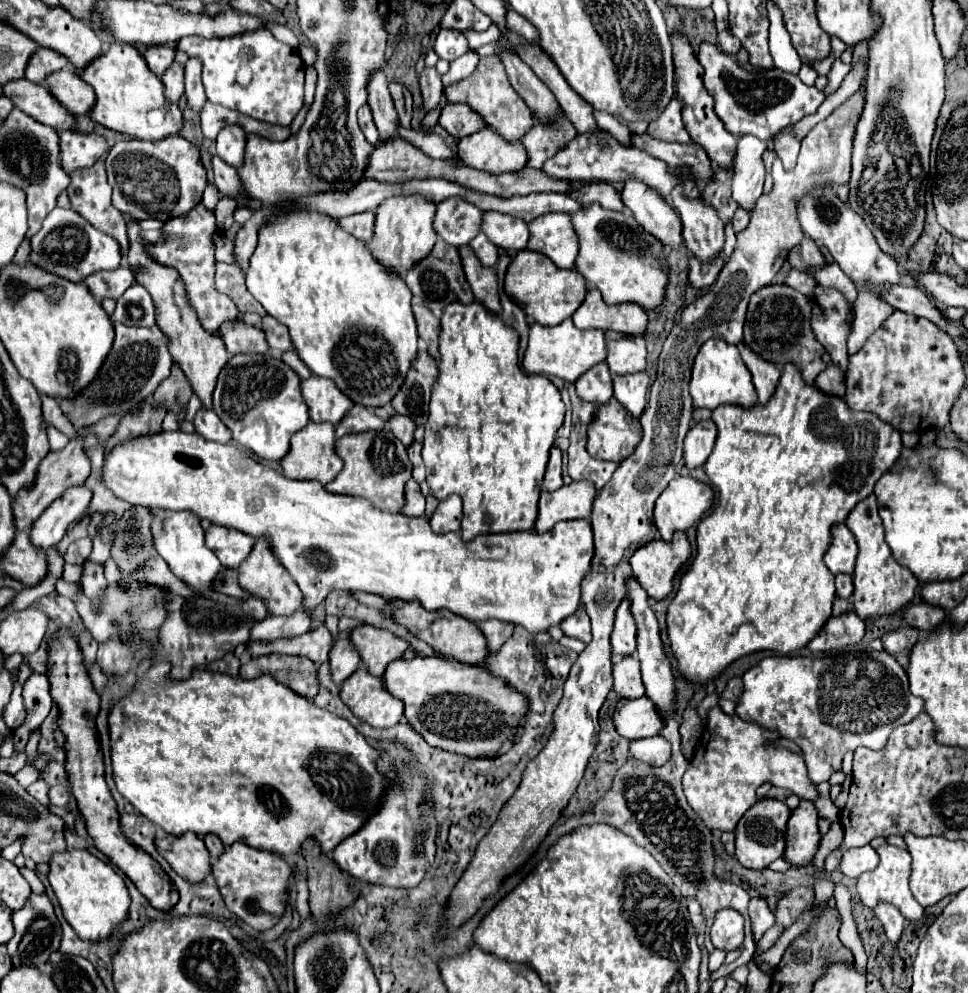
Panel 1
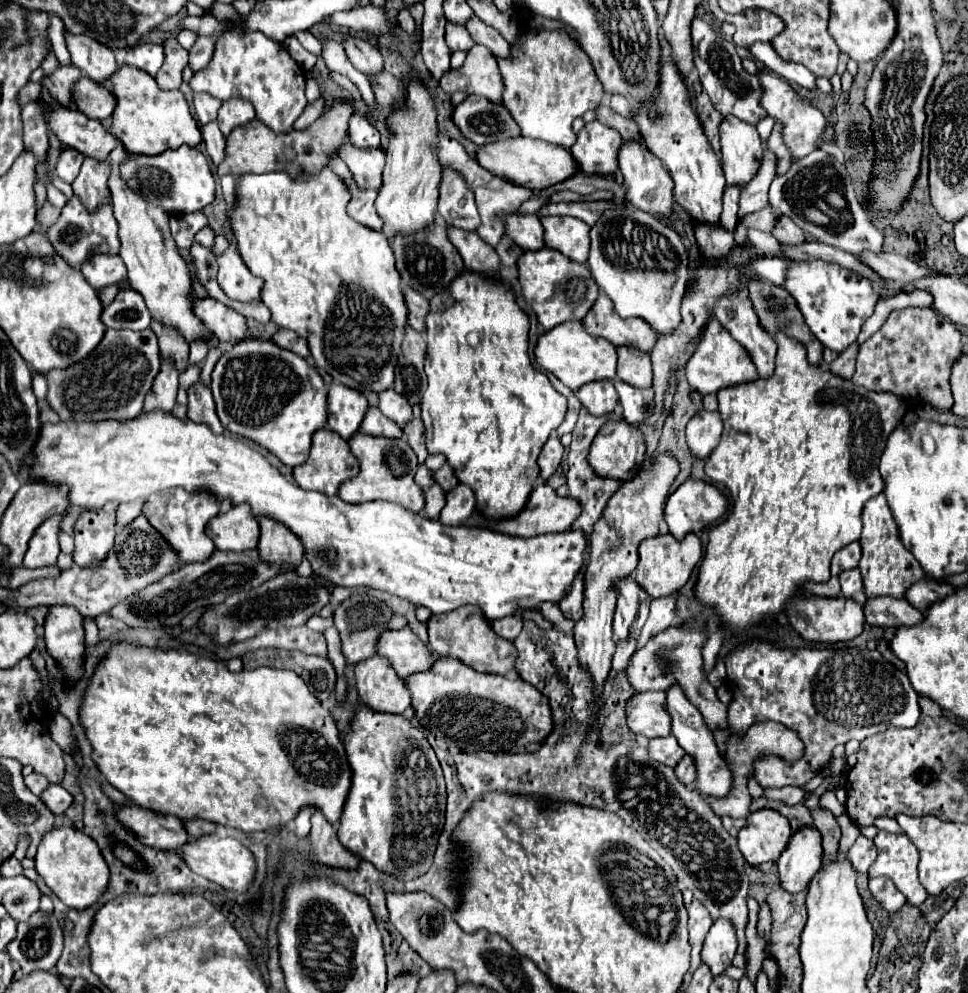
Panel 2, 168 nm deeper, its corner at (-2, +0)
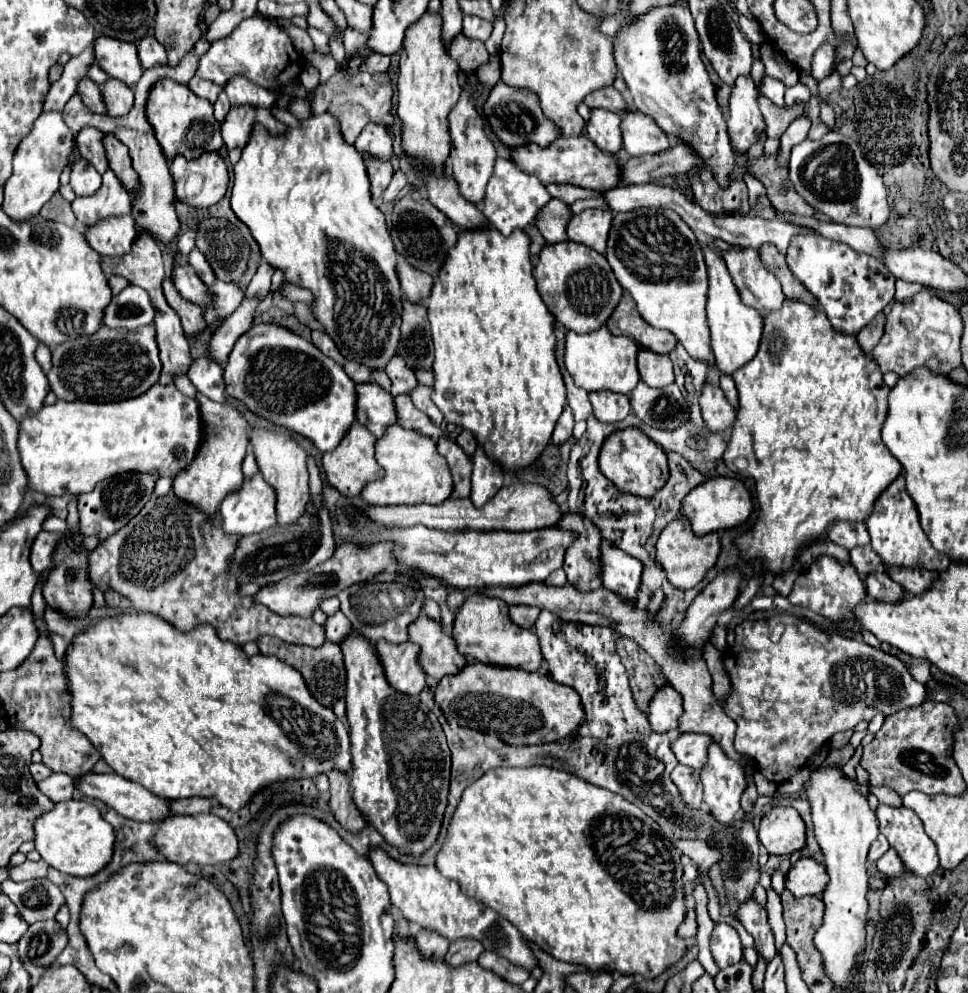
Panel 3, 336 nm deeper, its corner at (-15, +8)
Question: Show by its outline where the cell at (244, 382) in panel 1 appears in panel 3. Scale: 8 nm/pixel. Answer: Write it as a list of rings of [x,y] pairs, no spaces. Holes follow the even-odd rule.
[[[255,325],[243,333],[225,365],[227,395],[243,401],[253,413],[309,437],[319,451],[333,451],[355,423],[355,383],[313,343],[279,325]]]

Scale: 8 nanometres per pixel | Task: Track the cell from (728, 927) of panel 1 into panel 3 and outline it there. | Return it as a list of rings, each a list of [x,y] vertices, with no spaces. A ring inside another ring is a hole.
[[[717,923],[711,933],[711,953],[719,969],[743,959],[743,945],[737,931],[727,923]]]

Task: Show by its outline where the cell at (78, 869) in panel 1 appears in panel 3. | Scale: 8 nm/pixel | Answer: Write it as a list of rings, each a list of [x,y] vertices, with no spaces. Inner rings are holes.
[[[75,797],[59,801],[51,811],[45,811],[39,819],[35,819],[33,829],[35,849],[41,855],[41,859],[67,875],[87,877],[101,871],[111,861],[115,833],[93,803]]]

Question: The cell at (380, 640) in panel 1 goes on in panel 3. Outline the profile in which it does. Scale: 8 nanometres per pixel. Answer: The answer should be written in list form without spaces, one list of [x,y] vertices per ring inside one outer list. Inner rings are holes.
[[[421,615],[415,623],[411,623],[409,639],[421,645],[419,663],[435,681],[441,681],[447,675],[457,675],[467,665],[467,659],[457,651],[455,639],[445,635],[441,631],[441,623],[427,615]]]

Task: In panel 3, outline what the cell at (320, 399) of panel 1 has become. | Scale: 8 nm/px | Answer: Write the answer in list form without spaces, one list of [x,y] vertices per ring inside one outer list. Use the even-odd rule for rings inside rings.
[[[377,383],[357,385],[357,421],[363,423],[377,439],[383,437],[387,427],[397,423],[393,395]]]

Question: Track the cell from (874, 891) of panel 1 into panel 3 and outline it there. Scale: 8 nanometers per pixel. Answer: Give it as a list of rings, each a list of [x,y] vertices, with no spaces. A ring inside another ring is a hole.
[[[879,803],[877,805],[877,819],[879,819],[879,829],[881,833],[887,837],[889,845],[899,853],[903,865],[921,875],[921,877],[927,877],[931,873],[935,873],[935,869],[939,867],[939,857],[937,857],[937,847],[935,843],[927,837],[927,833],[923,831],[923,823],[921,819],[907,807],[889,807],[889,805],[883,805]]]

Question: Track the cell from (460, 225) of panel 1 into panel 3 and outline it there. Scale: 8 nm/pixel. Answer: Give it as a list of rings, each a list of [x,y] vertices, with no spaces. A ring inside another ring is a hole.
[[[463,83],[463,91],[459,95],[459,101],[455,103],[455,107],[449,113],[449,133],[451,133],[449,165],[451,165],[453,177],[459,183],[459,191],[463,193],[463,197],[467,201],[479,205],[483,201],[483,197],[485,197],[487,181],[493,175],[493,165],[495,165],[497,151],[493,147],[493,141],[485,133],[485,125],[483,125],[481,115],[475,109],[469,83]]]

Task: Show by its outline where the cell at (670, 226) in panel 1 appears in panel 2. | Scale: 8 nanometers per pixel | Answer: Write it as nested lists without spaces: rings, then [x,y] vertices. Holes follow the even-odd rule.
[[[624,143],[622,145],[622,151],[618,155],[618,163],[620,163],[620,171],[624,175],[624,187],[626,187],[626,195],[624,199],[632,205],[632,207],[638,207],[646,213],[652,213],[652,215],[662,215],[662,217],[668,217],[672,215],[672,179],[666,171],[666,167],[662,167],[662,161],[646,151],[640,143]]]

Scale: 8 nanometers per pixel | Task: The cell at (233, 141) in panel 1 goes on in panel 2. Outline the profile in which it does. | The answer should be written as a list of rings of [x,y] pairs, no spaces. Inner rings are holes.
[[[228,99],[226,103],[222,103],[218,111],[218,125],[224,137],[228,137],[234,127],[246,125],[252,119],[254,119],[254,107],[244,99]]]

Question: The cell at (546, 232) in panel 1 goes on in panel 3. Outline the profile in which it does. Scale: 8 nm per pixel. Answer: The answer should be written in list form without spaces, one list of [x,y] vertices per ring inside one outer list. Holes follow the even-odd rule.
[[[585,209],[583,213],[573,215],[573,219],[567,227],[567,235],[575,243],[583,243],[599,253],[605,253],[611,221],[613,221],[611,211]]]

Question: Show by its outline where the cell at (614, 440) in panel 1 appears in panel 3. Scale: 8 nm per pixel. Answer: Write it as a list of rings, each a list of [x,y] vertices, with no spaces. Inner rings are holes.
[[[635,427],[617,431],[615,435],[611,435],[611,439],[607,439],[607,443],[603,443],[599,453],[599,469],[619,491],[645,499],[653,497],[669,479],[665,451]]]

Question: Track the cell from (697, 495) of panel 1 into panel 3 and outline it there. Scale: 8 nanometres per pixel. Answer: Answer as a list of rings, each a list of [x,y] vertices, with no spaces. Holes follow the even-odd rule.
[[[715,477],[703,481],[687,499],[683,499],[683,515],[691,521],[695,535],[707,535],[719,529],[733,529],[745,523],[753,513],[753,501],[751,493],[739,479],[731,477]]]

